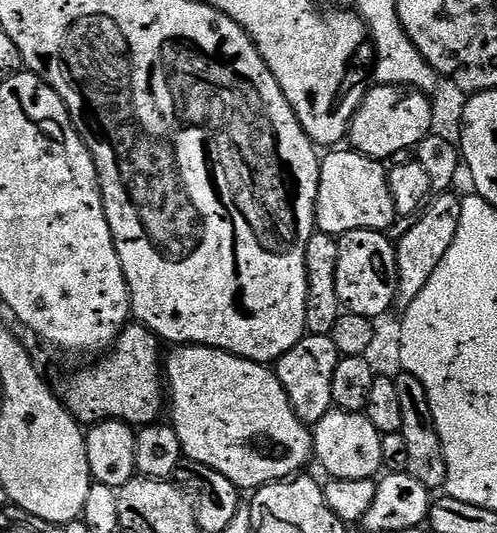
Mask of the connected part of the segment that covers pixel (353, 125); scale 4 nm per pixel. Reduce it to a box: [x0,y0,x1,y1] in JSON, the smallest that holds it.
[349,86,435,161]

